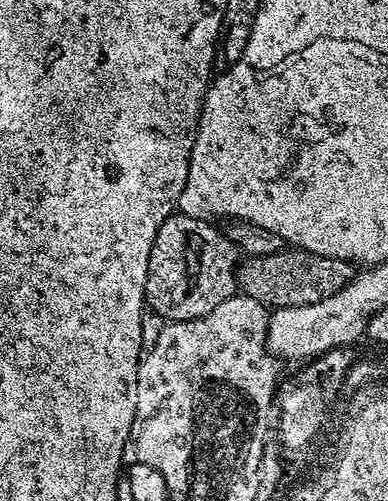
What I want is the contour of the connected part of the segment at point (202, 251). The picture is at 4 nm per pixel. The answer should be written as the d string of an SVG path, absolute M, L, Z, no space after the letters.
M168 216L166 222L158 230L154 246L150 252L150 266L146 274L146 290L144 302L161 316L161 321L175 322L178 320L193 320L202 318L214 310L214 306L222 306L231 296L238 292L238 265L242 253L236 247L235 240L227 231L219 232L207 219L199 220L196 216Z

